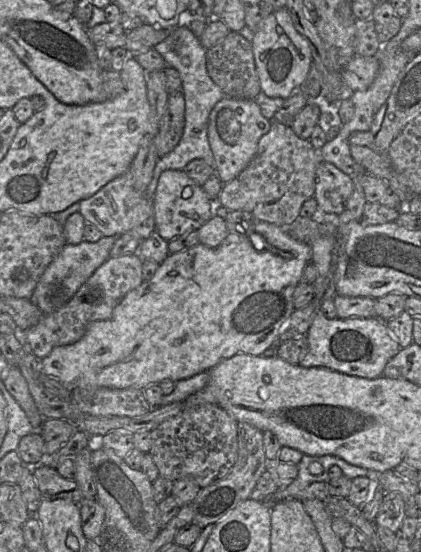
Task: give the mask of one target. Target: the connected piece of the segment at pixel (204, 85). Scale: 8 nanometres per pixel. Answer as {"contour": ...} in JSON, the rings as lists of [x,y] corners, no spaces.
{"contour":[[[180,25],[172,29],[169,35],[154,49],[161,54],[168,66],[175,68],[182,80],[182,92],[185,98],[185,126],[182,138],[178,145],[168,154],[159,158],[153,171],[153,177],[148,185],[145,195],[153,200],[158,181],[165,170],[182,170],[194,159],[204,160],[216,173],[216,162],[208,140],[209,115],[213,107],[226,95],[217,86],[207,72],[206,52],[199,39],[192,33],[187,25]]]}

